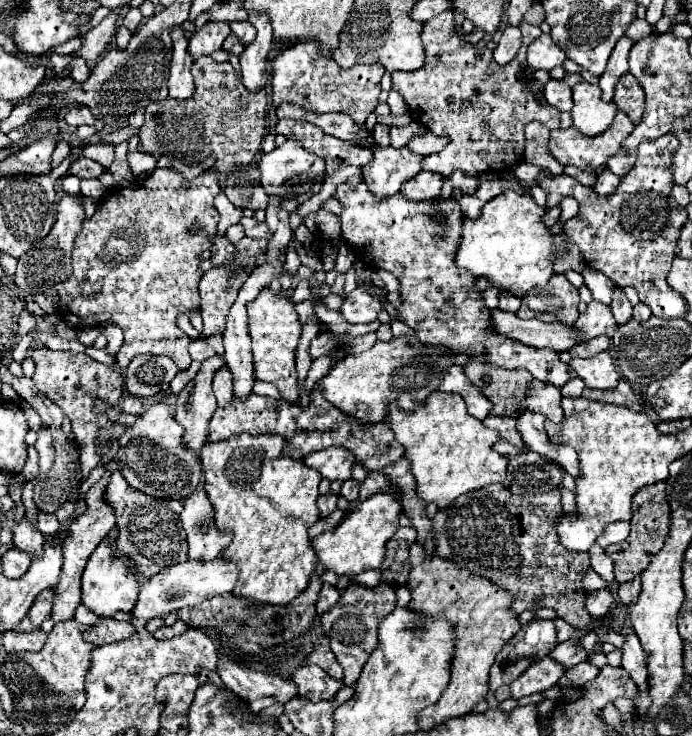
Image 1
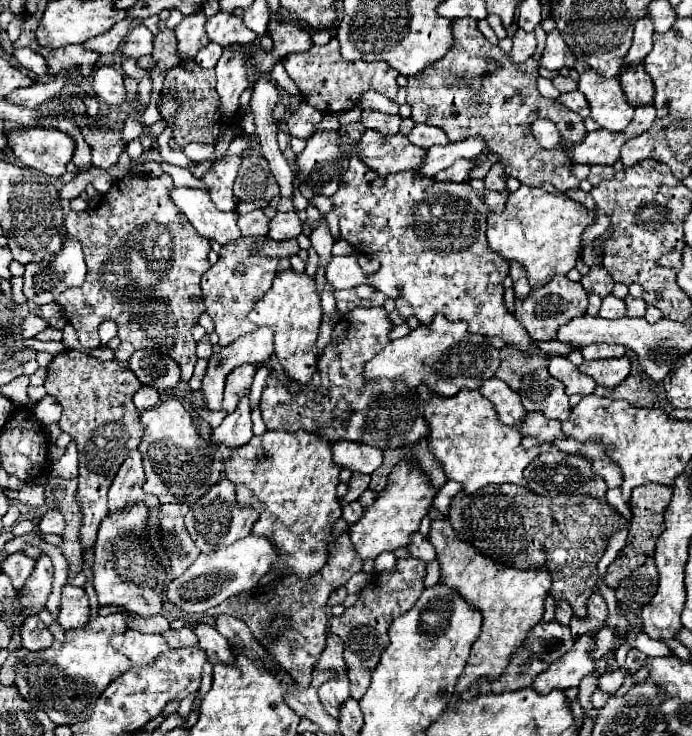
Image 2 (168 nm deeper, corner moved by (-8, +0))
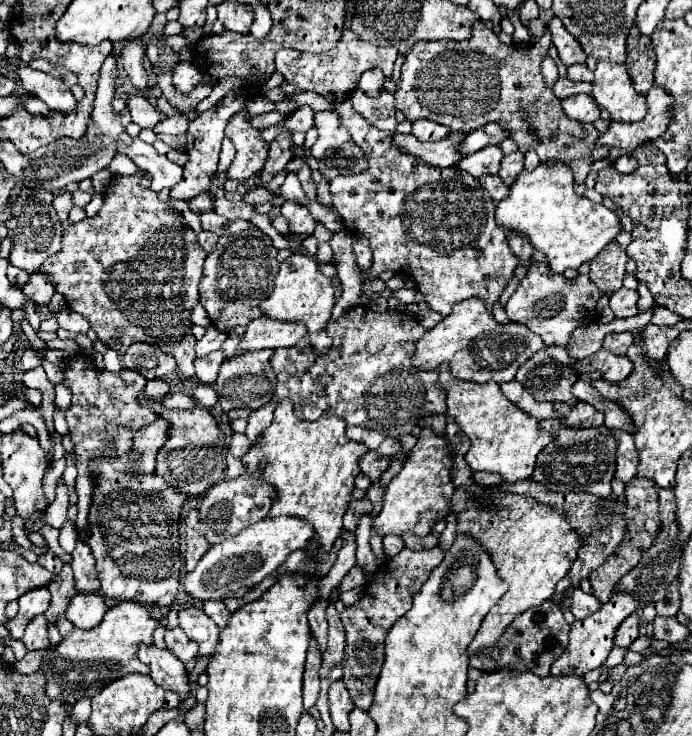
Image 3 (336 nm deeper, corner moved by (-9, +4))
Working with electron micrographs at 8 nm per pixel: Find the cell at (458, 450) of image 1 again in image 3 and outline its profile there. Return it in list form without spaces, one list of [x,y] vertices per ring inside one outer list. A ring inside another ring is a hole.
[[[439,366],[439,384],[447,394],[447,416],[459,426],[459,430],[469,438],[471,448],[465,454],[465,462],[473,472],[485,470],[501,474],[507,482],[525,480],[533,474],[537,454],[553,440],[549,434],[537,430],[537,420],[513,406],[499,390],[497,382],[473,384],[459,382],[451,378],[447,366]]]

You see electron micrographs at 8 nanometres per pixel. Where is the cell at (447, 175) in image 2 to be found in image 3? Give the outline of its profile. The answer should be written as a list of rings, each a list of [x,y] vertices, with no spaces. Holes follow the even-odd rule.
[[[487,146],[483,150],[475,152],[475,154],[465,154],[455,164],[455,168],[469,172],[475,178],[481,178],[481,176],[487,176],[487,174],[497,174],[501,158],[503,158],[503,154],[501,154],[499,146]]]

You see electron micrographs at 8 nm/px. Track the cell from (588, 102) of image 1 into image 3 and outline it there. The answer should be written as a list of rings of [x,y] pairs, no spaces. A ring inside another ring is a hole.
[[[597,62],[595,78],[591,82],[591,96],[599,108],[611,114],[615,122],[639,122],[647,114],[645,96],[633,90],[625,64]]]

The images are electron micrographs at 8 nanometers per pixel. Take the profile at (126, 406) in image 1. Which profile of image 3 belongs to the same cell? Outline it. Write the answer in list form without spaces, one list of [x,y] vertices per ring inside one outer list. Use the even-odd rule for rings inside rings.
[[[149,380],[143,388],[143,394],[149,400],[161,400],[165,394],[169,394],[169,384],[165,380]]]

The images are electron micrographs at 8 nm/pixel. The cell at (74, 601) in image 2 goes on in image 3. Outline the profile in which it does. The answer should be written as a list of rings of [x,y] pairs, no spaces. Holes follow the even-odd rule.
[[[75,592],[75,596],[69,600],[65,618],[73,622],[75,628],[89,630],[97,626],[105,614],[107,606],[101,594],[85,594],[85,592]]]

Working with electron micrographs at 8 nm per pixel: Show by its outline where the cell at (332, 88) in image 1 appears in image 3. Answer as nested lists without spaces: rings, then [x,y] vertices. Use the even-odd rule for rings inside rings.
[[[343,30],[343,36],[333,50],[321,52],[321,54],[307,54],[307,52],[297,52],[289,48],[279,50],[279,54],[275,56],[275,66],[277,66],[277,72],[281,72],[285,80],[293,84],[295,88],[313,90],[321,94],[327,102],[337,104],[351,96],[361,74],[369,68],[381,68],[385,78],[391,78],[395,58],[397,58],[397,50],[393,46],[387,46],[387,48],[371,46],[371,44],[361,42],[355,34],[351,34],[351,30]]]

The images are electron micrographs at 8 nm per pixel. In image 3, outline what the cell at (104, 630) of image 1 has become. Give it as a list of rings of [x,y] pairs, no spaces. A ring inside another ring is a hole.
[[[139,644],[137,656],[149,666],[149,676],[165,690],[179,692],[181,698],[189,694],[189,680],[183,662],[167,648],[157,648],[155,644]]]

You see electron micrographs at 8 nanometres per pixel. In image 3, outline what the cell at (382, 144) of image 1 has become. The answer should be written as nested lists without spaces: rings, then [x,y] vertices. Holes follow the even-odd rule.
[[[355,88],[355,94],[351,94],[351,104],[365,120],[369,120],[371,126],[375,126],[379,130],[391,130],[393,132],[393,128],[397,126],[393,96],[385,90],[377,98],[369,98],[359,88]]]

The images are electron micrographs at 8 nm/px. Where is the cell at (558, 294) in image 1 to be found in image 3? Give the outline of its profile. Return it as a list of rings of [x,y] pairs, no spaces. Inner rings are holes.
[[[531,262],[519,288],[509,298],[505,312],[511,322],[525,324],[531,332],[541,336],[545,344],[565,346],[571,332],[577,326],[595,322],[599,318],[595,310],[599,296],[601,296],[601,290],[587,276],[577,276],[569,280],[561,274],[559,278],[549,278],[545,262]]]

